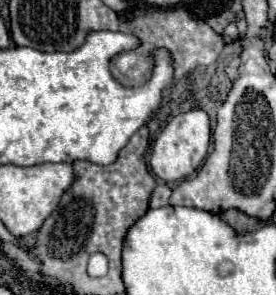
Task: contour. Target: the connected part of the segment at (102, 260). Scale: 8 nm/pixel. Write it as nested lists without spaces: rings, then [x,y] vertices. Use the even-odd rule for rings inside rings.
[[[94,253],[89,258],[87,272],[90,276],[103,276],[108,271],[108,259],[103,253]]]

